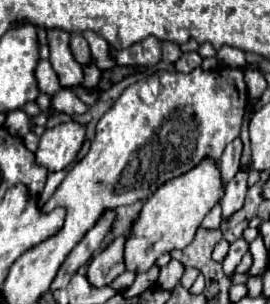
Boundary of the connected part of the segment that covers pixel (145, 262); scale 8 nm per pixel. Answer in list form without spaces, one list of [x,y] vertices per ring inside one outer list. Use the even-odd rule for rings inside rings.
[[[201,162],[201,166],[189,170],[181,178],[165,182],[141,208],[139,218],[133,222],[127,242],[125,242],[125,268],[129,272],[141,274],[147,272],[159,256],[171,250],[183,250],[195,238],[195,232],[205,218],[205,214],[221,200],[223,184],[219,178],[217,162]]]

